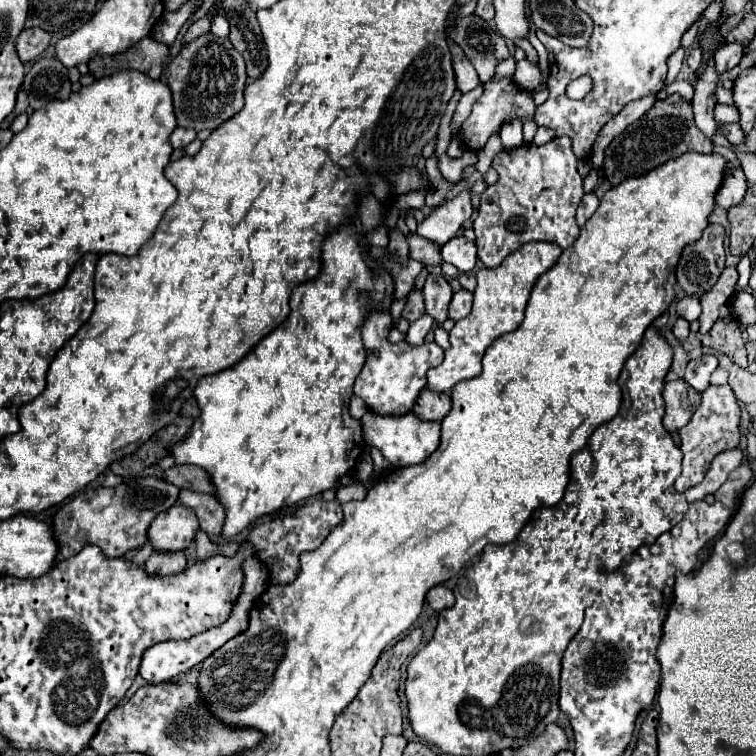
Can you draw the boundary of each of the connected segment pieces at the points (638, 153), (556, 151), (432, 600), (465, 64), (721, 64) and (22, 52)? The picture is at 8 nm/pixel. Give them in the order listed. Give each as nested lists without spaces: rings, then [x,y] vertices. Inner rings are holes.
[[[677,93],[671,97],[659,99],[639,121],[629,125],[621,135],[617,135],[605,151],[605,177],[615,187],[627,177],[639,177],[649,173],[651,169],[663,165],[665,161],[677,159],[683,153],[711,153],[713,141],[709,141],[693,121],[691,103],[681,99]]]
[[[555,137],[545,145],[525,143],[515,149],[503,149],[493,157],[491,167],[499,173],[499,179],[481,193],[479,215],[473,221],[477,257],[487,267],[497,267],[511,251],[531,241],[557,243],[561,249],[577,241],[575,211],[583,197],[583,179],[577,171],[569,137]]]
[[[437,585],[427,593],[427,601],[435,611],[441,611],[441,609],[451,607],[455,603],[455,597],[453,597],[451,589],[447,589],[445,585]]]
[[[465,57],[453,59],[453,69],[455,69],[457,87],[459,87],[463,93],[467,93],[467,91],[471,91],[473,87],[479,85],[479,75],[475,73],[473,65],[471,65]]]
[[[727,43],[715,53],[715,71],[725,73],[739,65],[743,57],[743,47],[739,43]]]
[[[31,27],[31,29],[23,29],[19,33],[15,47],[17,47],[19,59],[23,63],[27,63],[27,61],[37,59],[47,49],[49,43],[51,43],[51,33],[39,29],[39,27]]]

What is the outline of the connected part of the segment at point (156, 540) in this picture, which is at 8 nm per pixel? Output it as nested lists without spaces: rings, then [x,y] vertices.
[[[177,503],[169,511],[161,511],[155,517],[147,533],[147,539],[153,551],[175,553],[189,547],[197,529],[199,529],[199,521],[195,513]]]

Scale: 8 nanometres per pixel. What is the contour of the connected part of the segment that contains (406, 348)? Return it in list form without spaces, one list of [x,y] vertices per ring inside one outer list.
[[[369,309],[369,315],[363,325],[363,345],[367,351],[367,363],[355,381],[353,393],[365,401],[371,413],[377,415],[409,413],[415,399],[419,397],[421,389],[427,383],[425,373],[431,367],[441,365],[443,361],[443,349],[435,341],[423,345],[407,345],[407,341],[389,343],[387,337],[391,329],[393,329],[393,317],[389,309],[387,311]]]

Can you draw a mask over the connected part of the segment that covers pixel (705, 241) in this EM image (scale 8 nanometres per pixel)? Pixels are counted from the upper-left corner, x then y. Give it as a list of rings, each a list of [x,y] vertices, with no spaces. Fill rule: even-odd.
[[[709,223],[701,239],[683,249],[677,265],[677,283],[687,295],[701,297],[717,283],[725,267],[723,237],[723,225]]]

